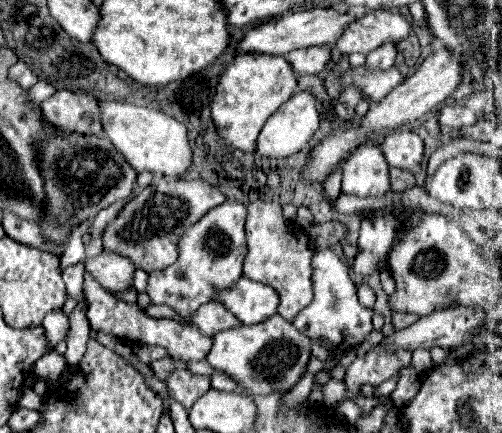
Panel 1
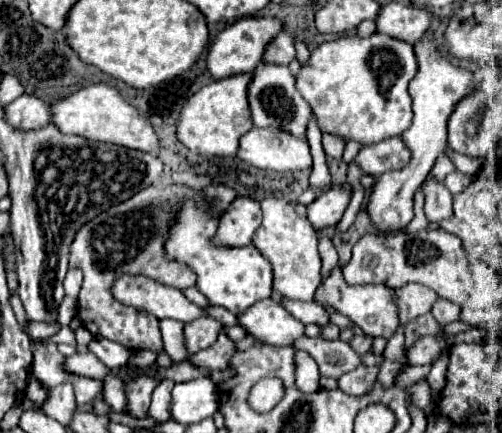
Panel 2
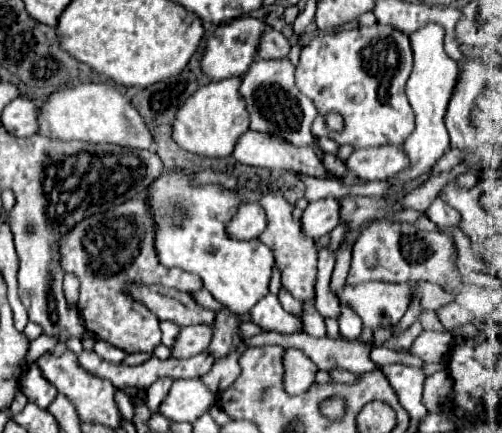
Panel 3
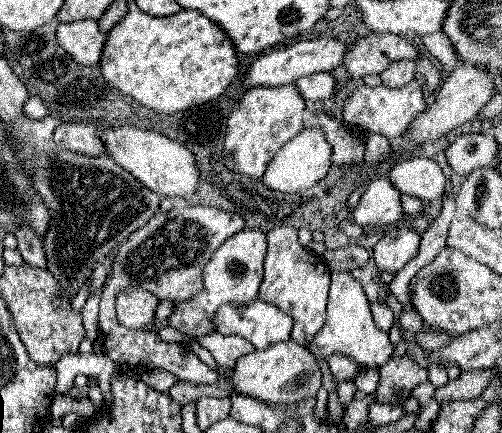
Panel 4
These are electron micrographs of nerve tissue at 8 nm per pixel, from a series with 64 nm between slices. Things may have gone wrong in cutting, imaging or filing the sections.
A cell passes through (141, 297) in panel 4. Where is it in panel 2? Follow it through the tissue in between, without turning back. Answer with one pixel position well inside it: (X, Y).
(140, 292)

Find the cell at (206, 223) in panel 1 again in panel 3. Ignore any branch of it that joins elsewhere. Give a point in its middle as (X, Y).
(248, 223)

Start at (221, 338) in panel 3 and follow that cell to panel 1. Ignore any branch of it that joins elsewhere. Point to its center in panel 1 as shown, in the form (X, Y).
(184, 387)

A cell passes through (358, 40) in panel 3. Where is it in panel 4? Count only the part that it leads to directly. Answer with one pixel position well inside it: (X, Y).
(371, 111)

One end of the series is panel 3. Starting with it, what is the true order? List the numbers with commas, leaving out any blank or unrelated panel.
3, 2, 4, 1

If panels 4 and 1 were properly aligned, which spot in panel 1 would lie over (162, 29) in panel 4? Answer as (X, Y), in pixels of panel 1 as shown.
(148, 0)

